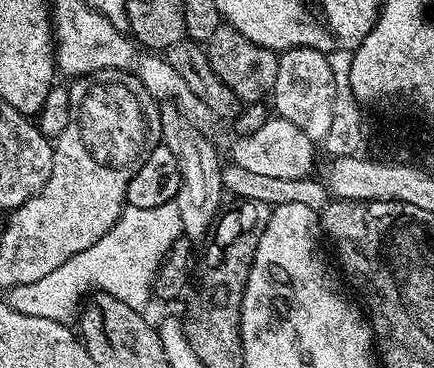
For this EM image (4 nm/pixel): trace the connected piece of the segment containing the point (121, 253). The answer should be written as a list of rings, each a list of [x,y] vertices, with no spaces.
[[[176,201],[163,204],[159,208],[135,208],[126,205],[117,218],[117,223],[102,238],[95,240],[95,244],[91,244],[91,248],[71,256],[63,264],[59,264],[59,268],[55,268],[55,272],[47,272],[49,291],[45,293],[45,310],[49,313],[49,320],[66,324],[72,323],[72,318],[74,321],[78,317],[90,292],[110,294],[123,300],[123,304],[144,311],[145,305],[151,302],[153,281],[157,275],[159,264],[167,256],[171,244],[175,244],[175,240],[180,237],[182,237],[181,221]]]

